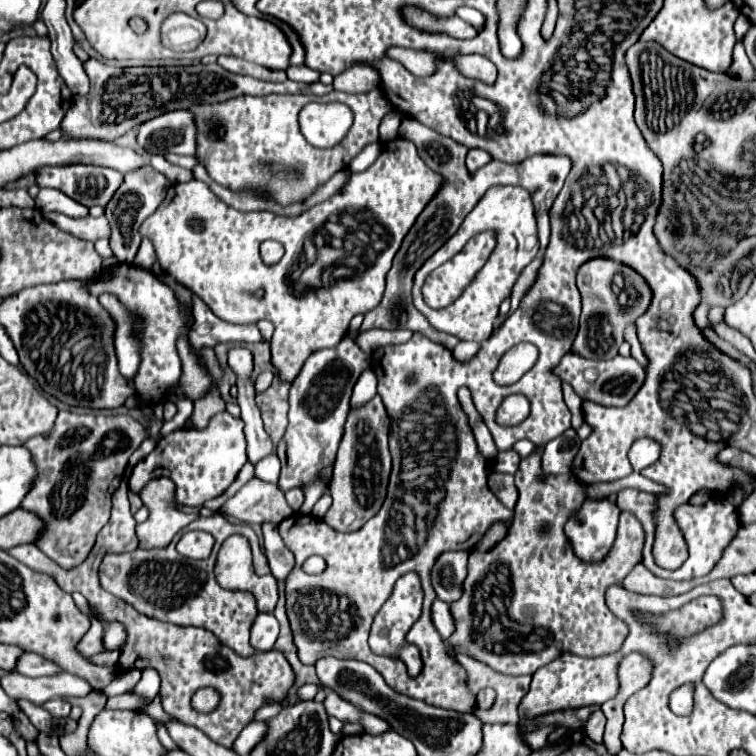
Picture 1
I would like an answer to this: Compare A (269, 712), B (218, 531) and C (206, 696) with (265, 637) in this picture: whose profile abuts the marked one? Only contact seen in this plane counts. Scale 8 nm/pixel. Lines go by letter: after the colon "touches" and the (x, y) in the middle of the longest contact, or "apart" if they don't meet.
A: apart
B: touches (249, 633)
C: apart

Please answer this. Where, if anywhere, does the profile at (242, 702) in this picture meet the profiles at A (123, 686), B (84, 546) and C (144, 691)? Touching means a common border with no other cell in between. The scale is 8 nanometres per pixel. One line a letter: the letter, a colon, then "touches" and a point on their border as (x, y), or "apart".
A: touches (131, 669)
B: touches (94, 541)
C: touches (158, 676)

